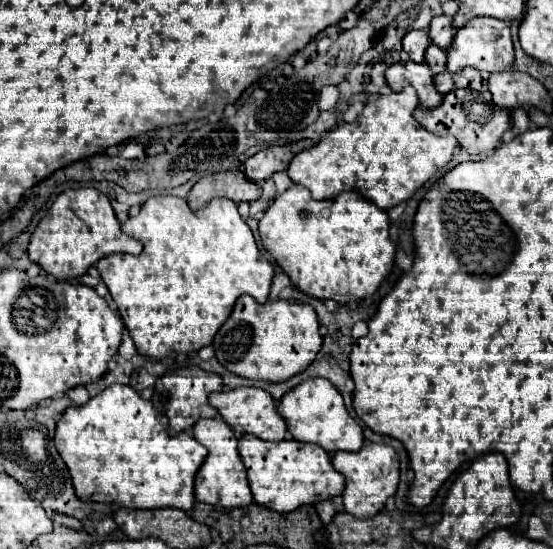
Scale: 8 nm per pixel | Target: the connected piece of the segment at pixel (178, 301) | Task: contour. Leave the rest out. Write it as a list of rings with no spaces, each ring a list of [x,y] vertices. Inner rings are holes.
[[[152,196],[142,204],[142,210],[136,216],[122,224],[122,232],[142,242],[142,254],[110,254],[104,256],[96,268],[118,306],[124,326],[136,344],[136,350],[144,356],[164,358],[170,352],[198,352],[200,348],[212,344],[218,328],[226,322],[234,302],[242,294],[250,294],[260,304],[268,300],[274,268],[268,260],[260,258],[252,230],[242,220],[232,200],[214,198],[208,206],[190,210],[184,198]]]

